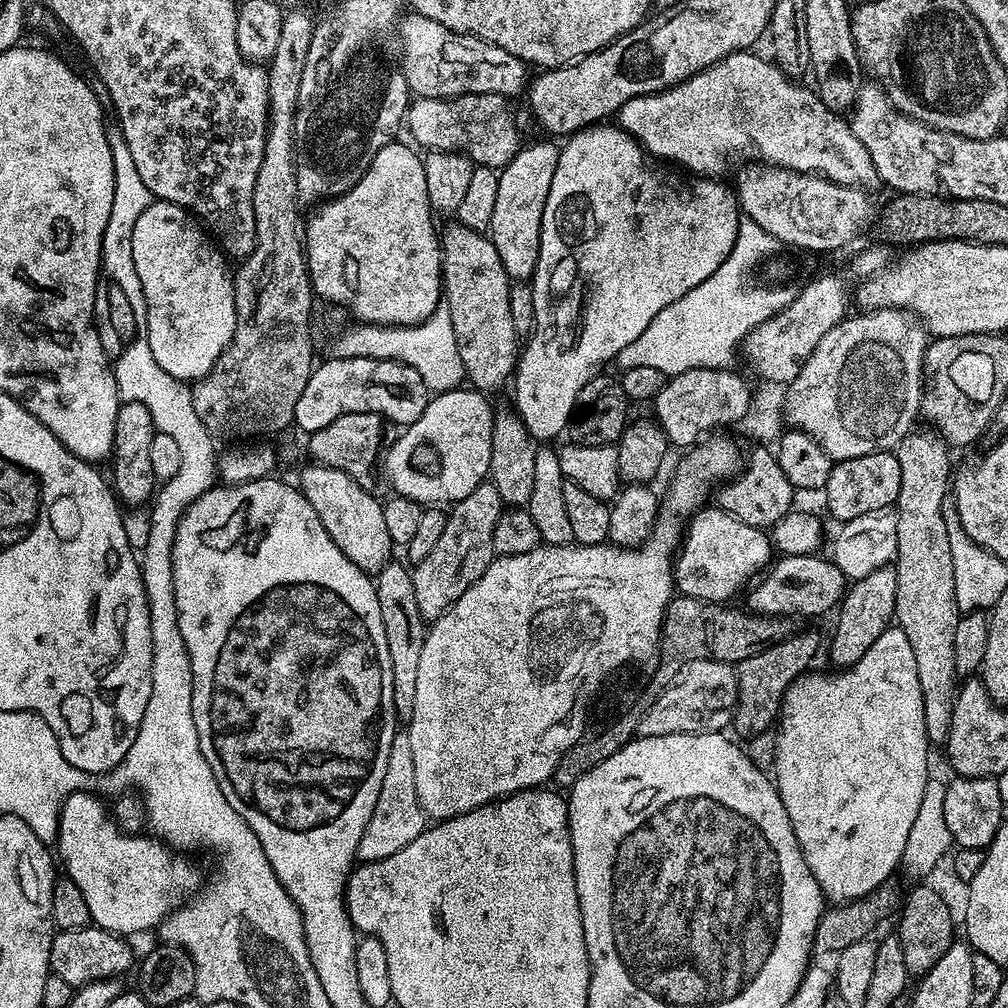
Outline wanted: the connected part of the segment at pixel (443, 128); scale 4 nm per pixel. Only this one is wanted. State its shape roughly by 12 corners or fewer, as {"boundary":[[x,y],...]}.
{"boundary":[[422,96],[406,132],[499,170],[518,147],[509,97]]}

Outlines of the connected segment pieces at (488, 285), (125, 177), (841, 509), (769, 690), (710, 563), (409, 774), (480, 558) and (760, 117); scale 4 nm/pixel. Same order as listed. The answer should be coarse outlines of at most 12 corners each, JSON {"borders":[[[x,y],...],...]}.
{"borders":[[[485,233],[440,236],[442,300],[467,383],[511,381],[513,281]],[[120,131],[108,132],[114,206],[102,234],[102,272],[146,306],[134,267],[134,225],[153,202]],[[895,451],[835,461],[822,496],[836,522],[891,509]],[[800,632],[741,660],[735,735],[777,723],[786,690],[822,640]],[[718,506],[687,521],[675,591],[724,604],[773,556],[765,529]],[[407,731],[390,742],[357,861],[410,846],[426,827]],[[485,482],[447,513],[412,568],[425,621],[462,598],[494,559],[506,505]],[[755,51],[620,107],[645,152],[871,189],[851,123]]]}

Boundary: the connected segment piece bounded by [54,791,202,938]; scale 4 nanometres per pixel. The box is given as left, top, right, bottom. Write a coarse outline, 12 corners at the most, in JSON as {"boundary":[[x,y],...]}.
{"boundary":[[91,791],[60,806],[59,863],[95,927],[159,929],[201,889]]}

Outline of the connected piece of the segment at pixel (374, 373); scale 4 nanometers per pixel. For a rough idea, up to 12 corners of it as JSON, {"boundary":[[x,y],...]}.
{"boundary":[[317,363],[294,406],[304,434],[342,414],[407,426],[430,391],[413,366]]}

